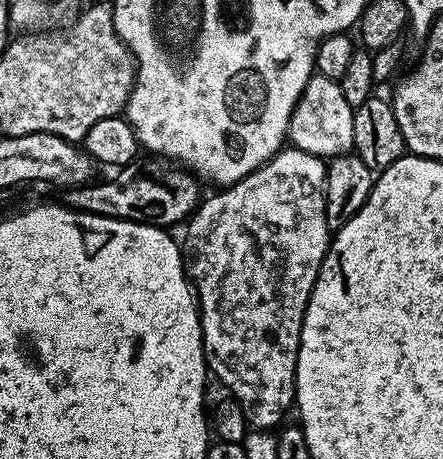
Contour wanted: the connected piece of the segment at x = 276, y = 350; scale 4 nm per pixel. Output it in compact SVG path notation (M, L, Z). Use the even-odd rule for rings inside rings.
M284 148L272 156L264 166L257 168L240 182L222 187L212 198L204 197L195 212L191 214L185 228L187 228L187 235L181 238L183 268L197 295L199 323L203 329L203 353L207 356L210 373L214 377L216 374L232 390L230 393L239 402L248 427L270 431L284 421L282 418L286 416L287 409L292 409L295 400L295 365L299 351L301 324L305 316L305 308L309 304L309 296L313 292L313 284L319 275L319 265L325 260L327 248L333 237L333 232L327 227L327 162L304 150Z

